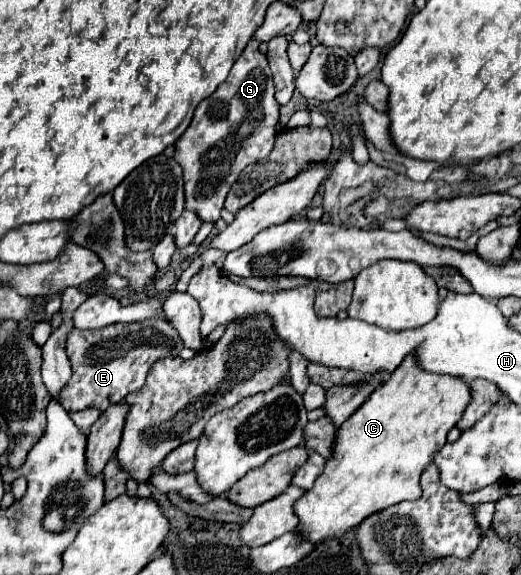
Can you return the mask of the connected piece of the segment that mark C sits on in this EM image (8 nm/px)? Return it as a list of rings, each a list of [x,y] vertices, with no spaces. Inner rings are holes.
[[[407,356],[399,370],[395,370],[391,378],[381,384],[379,390],[375,390],[361,404],[361,408],[347,422],[343,422],[343,426],[337,428],[335,446],[331,456],[325,460],[323,472],[315,480],[315,486],[307,490],[293,506],[299,518],[297,532],[301,538],[313,544],[341,538],[357,524],[361,524],[367,516],[399,504],[401,500],[419,498],[419,474],[427,464],[431,464],[431,454],[435,454],[435,450],[445,444],[447,432],[457,424],[467,402],[469,386],[463,380],[419,370],[415,356]]]

